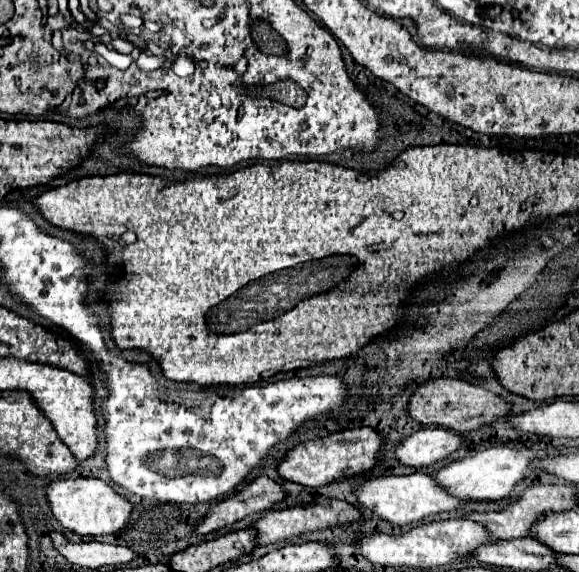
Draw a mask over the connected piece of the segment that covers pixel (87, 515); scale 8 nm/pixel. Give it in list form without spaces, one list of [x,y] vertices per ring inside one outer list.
[[[58,479],[50,483],[46,497],[50,501],[54,517],[68,529],[78,535],[116,535],[122,531],[128,523],[130,513],[134,511],[134,503],[128,501],[124,495],[114,491],[106,481],[102,479]]]

